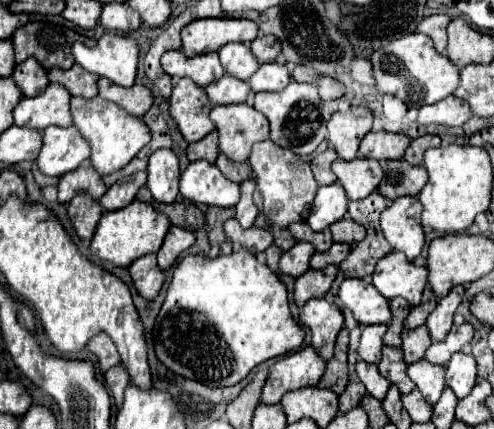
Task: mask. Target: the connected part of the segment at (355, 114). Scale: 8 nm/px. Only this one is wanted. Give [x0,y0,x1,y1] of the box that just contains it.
[328,106,372,160]

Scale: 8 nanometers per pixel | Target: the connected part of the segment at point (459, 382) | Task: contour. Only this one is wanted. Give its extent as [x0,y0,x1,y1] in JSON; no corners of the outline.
[446,352,476,398]

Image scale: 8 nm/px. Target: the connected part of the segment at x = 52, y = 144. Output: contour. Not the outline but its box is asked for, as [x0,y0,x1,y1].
[38,128,90,176]

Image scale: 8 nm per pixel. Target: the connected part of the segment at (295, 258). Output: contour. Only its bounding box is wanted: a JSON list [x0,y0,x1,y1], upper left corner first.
[280,242,314,276]

